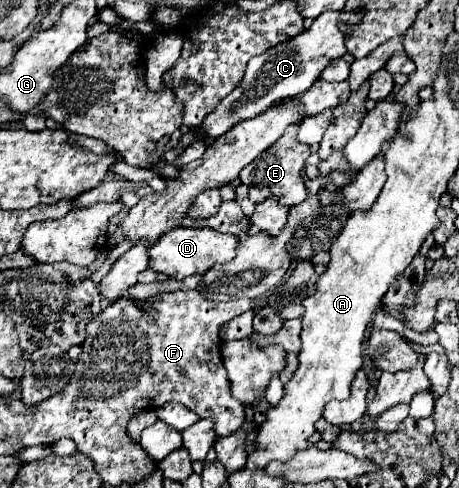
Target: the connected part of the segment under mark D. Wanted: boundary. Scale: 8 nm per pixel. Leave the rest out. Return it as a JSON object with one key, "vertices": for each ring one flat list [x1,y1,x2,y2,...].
{"vertices":[[173,228,171,232,163,234,157,244,149,248,151,268,157,272,165,272,171,278,183,280,193,274,203,274,217,262,229,262,237,256,239,238,233,234,223,234,213,228]]}

